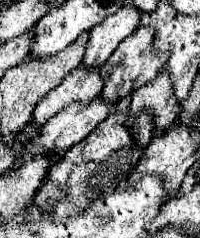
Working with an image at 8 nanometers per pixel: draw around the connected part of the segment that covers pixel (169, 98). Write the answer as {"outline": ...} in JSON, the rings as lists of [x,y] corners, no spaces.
{"outline":[[[161,69],[153,81],[131,93],[131,113],[141,111],[143,107],[155,113],[155,127],[159,131],[165,131],[175,119],[179,119],[181,103],[173,93],[173,85],[165,69]]]}

